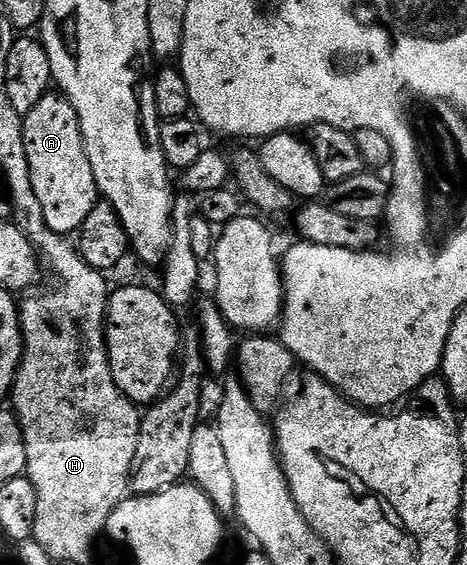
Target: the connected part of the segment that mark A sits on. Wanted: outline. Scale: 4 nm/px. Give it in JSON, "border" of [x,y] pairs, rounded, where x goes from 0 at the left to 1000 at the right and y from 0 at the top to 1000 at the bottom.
{"border":[[[109,163],[47,211],[51,269],[60,269],[60,297],[69,304],[69,333],[103,404],[135,418],[169,412],[188,389],[188,375],[214,356],[206,312],[188,283],[184,250],[171,227],[163,191],[131,165]]]}

